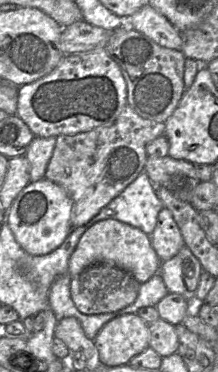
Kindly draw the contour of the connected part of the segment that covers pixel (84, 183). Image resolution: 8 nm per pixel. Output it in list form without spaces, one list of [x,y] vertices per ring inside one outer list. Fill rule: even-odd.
[[[128,104],[122,109],[115,122],[75,135],[59,135],[52,157],[48,163],[45,178],[63,187],[73,203],[71,224],[77,228],[87,224],[115,197],[117,197],[144,170],[147,159],[146,145],[164,135],[165,123],[140,117]]]

